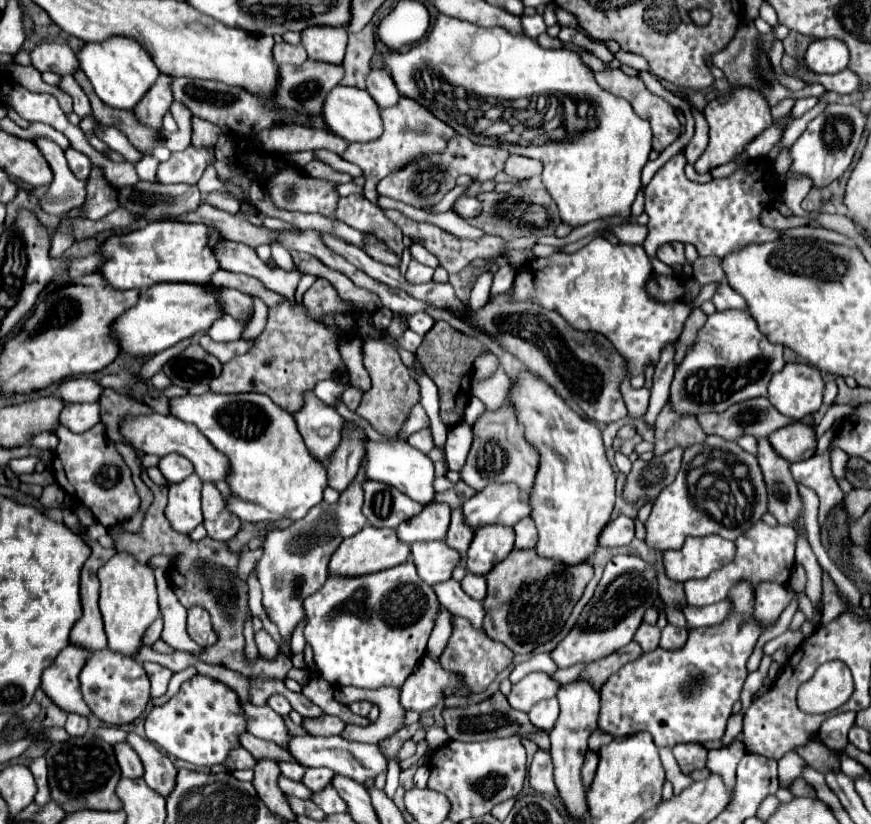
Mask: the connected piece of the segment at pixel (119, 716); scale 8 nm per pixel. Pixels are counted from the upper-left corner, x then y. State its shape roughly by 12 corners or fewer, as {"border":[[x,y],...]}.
{"border":[[109,648],[87,658],[79,680],[91,712],[113,726],[149,702],[135,658]]}

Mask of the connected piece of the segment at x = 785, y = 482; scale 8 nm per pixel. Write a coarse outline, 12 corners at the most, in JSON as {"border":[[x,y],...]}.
{"border":[[759,440],[769,512],[795,526],[803,506],[789,462]]}

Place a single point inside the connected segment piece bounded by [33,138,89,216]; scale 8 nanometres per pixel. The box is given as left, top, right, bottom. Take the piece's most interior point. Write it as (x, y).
(66, 192)

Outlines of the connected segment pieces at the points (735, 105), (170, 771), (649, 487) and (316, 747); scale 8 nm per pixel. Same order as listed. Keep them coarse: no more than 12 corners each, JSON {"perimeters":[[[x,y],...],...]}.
{"perimeters":[[[751,88],[711,100],[705,174],[735,160],[771,126],[767,100]],[[135,732],[127,744],[143,762],[145,782],[167,798],[175,786],[173,762]],[[683,448],[633,462],[625,498],[657,498],[675,480]],[[293,736],[303,766],[325,766],[357,782],[387,774],[377,744],[343,736]]]}

